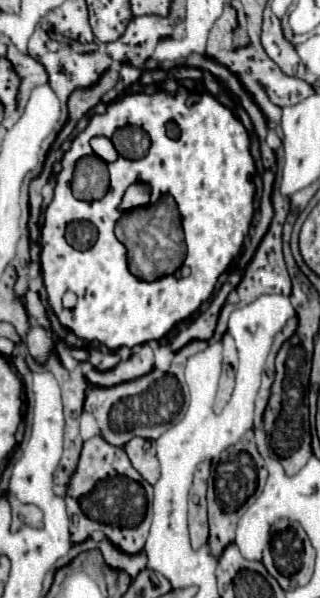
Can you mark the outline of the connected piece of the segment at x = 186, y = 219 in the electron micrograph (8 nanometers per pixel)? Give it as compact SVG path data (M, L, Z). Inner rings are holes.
M179 86L177 88L177 92L175 94L169 94L169 92L165 92L165 90L159 90L159 92L155 92L155 94L127 94L127 96L123 96L121 100L115 100L113 104L109 104L107 108L105 108L105 112L103 114L95 114L91 120L89 120L89 124L87 124L87 128L75 138L75 140L71 141L71 148L64 153L64 156L61 160L61 172L57 174L57 186L55 186L55 196L53 196L53 200L51 200L51 204L47 206L47 210L45 210L45 218L43 218L43 228L41 228L41 274L43 274L43 282L45 282L45 288L47 288L47 296L49 296L49 304L51 304L51 308L53 308L53 312L57 314L57 318L59 318L59 322L65 326L65 328L69 328L69 330L73 330L79 338L83 338L83 340L99 340L101 344L105 344L107 348L111 348L111 350L117 350L117 348L121 348L121 346L127 346L127 348L133 348L133 346L137 346L137 344L145 344L145 342L149 342L149 340L159 340L159 338L163 338L179 320L183 320L183 318L187 318L187 316L191 316L203 302L207 302L209 298L211 298L211 294L213 294L213 288L215 288L215 282L217 282L217 278L229 268L229 264L235 260L235 256L239 254L239 250L241 250L241 244L243 244L243 240L245 240L245 236L248 235L249 229L251 227L251 218L253 218L253 196L255 196L255 184L253 184L253 174L255 174L255 162L253 162L253 156L251 156L251 140L249 140L249 134L247 134L247 130L245 130L245 126L241 124L241 120L227 108L227 106L223 106L213 94L209 94L207 90L203 90L199 96L195 96L197 100L189 100L191 98L191 92L187 90L187 88L183 88L183 86ZM169 122L175 122L177 126L179 126L179 138L169 138L167 136L167 124ZM127 124L135 124L135 126L141 126L149 136L151 136L151 154L147 154L145 158L141 158L141 160L127 160L127 158L117 158L115 162L109 164L109 178L110 178L110 189L101 200L97 200L97 202L81 202L81 200L77 200L73 194L71 194L71 174L73 174L73 166L75 166L75 162L77 162L82 157L91 155L93 153L92 148L90 147L90 140L93 136L107 136L107 138L111 138L113 136L113 132L117 130L117 128L121 128L121 126L127 126ZM133 182L144 182L150 185L151 195L150 202L151 204L156 203L164 194L171 194L173 198L175 198L175 202L177 202L177 206L179 206L179 212L181 212L181 216L183 216L183 230L185 230L185 234L187 234L187 262L183 264L183 266L187 266L189 268L189 274L187 276L183 276L179 270L175 272L175 274L169 274L169 276L163 276L163 278L157 278L157 280L153 280L153 282L147 282L147 280L139 280L137 276L133 276L131 272L129 272L129 266L127 266L127 248L117 240L117 236L115 236L114 228L115 224L117 224L117 220L121 217L122 213L117 210L117 206L119 206L119 202L121 202L121 196L125 194L125 190L133 184ZM71 222L85 222L85 224L89 224L91 226L91 232L87 232L87 236L85 236L85 240L79 240L79 234L81 232L69 232L69 224ZM67 290L73 290L75 294L77 294L77 306L73 308L73 310L65 310L63 308L63 304L61 304L61 298L63 298L63 294L67 292Z

